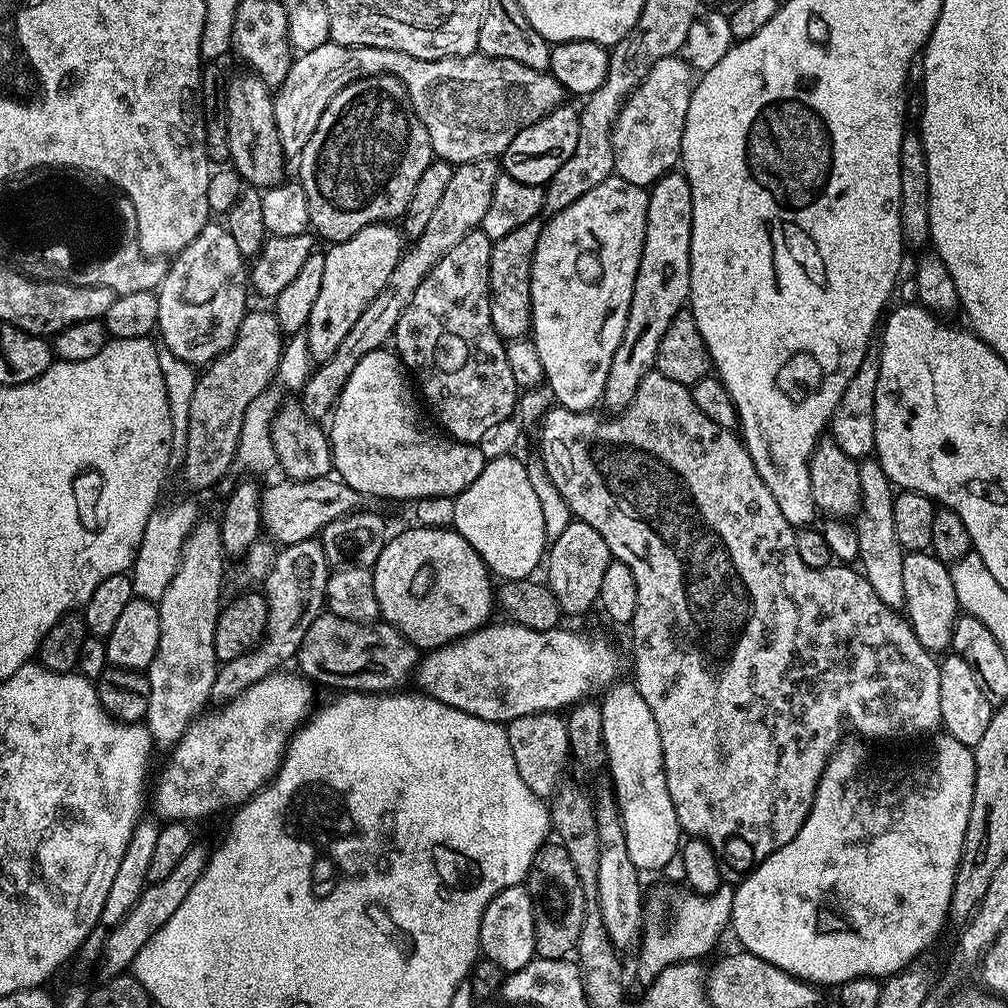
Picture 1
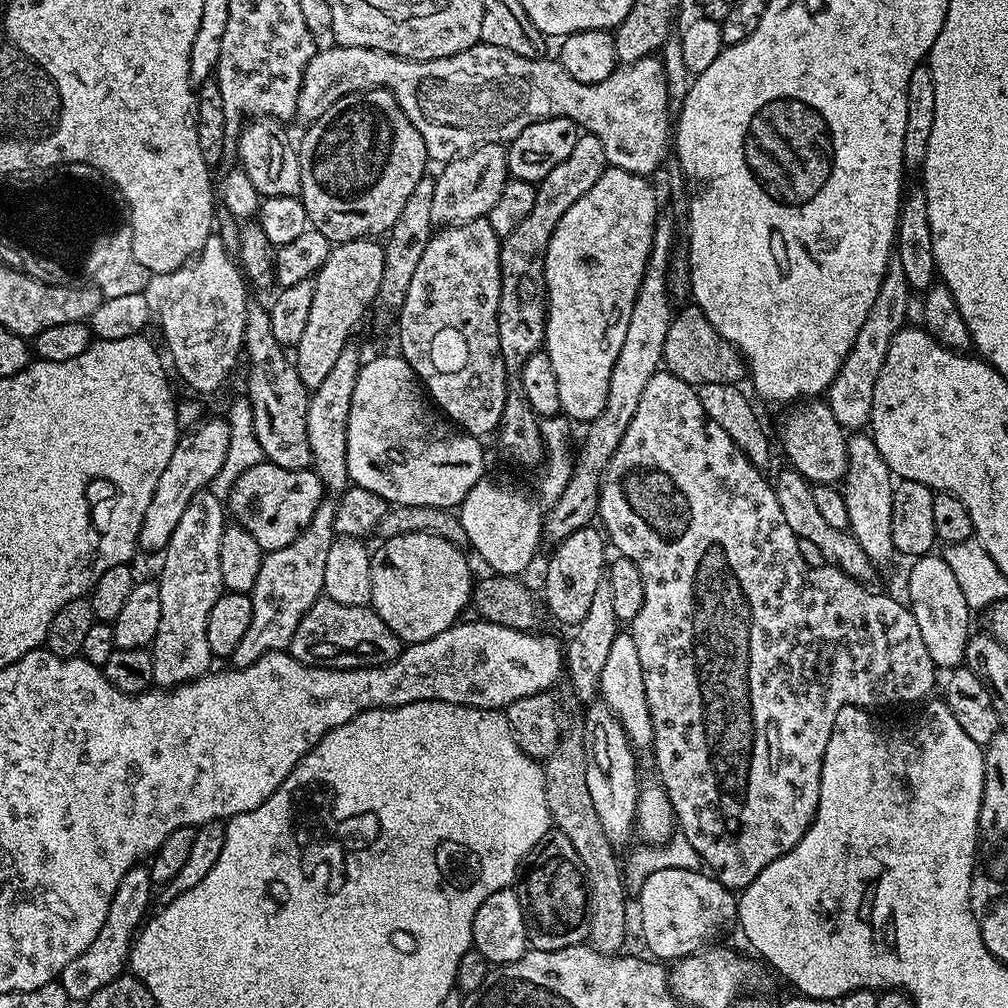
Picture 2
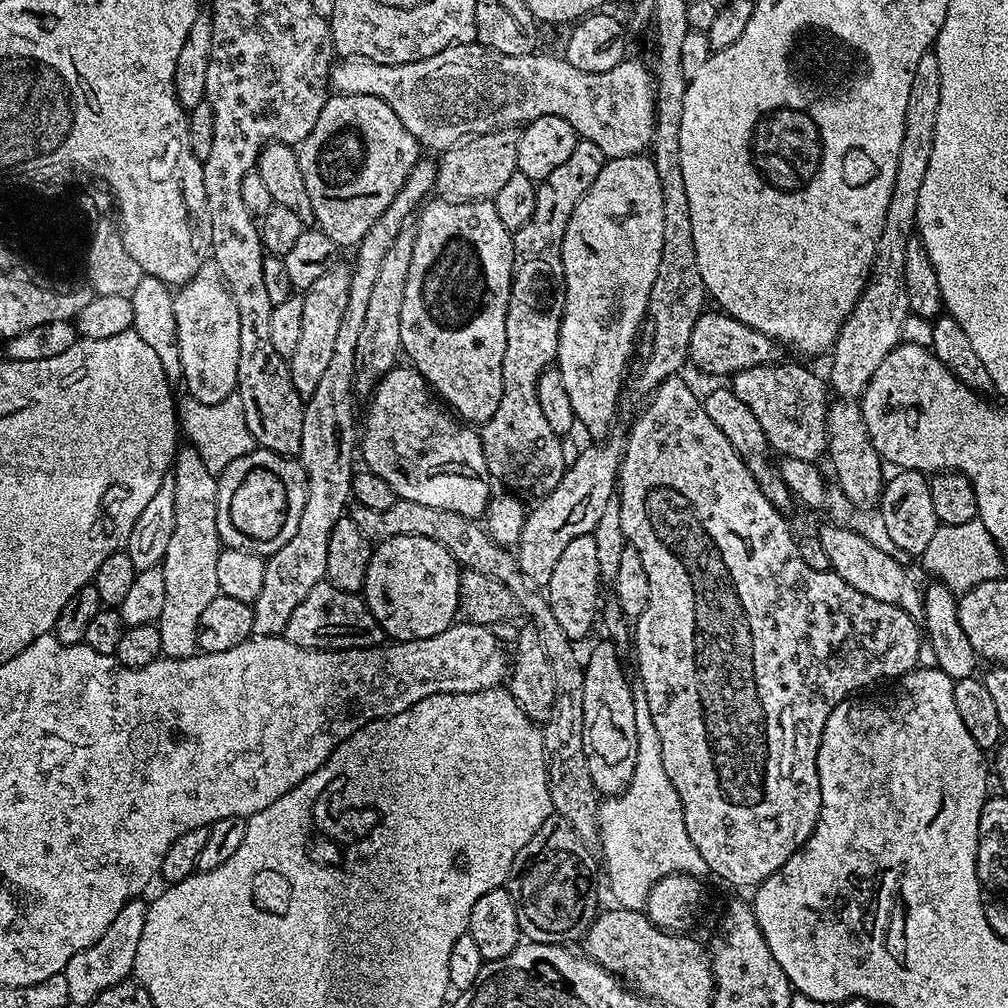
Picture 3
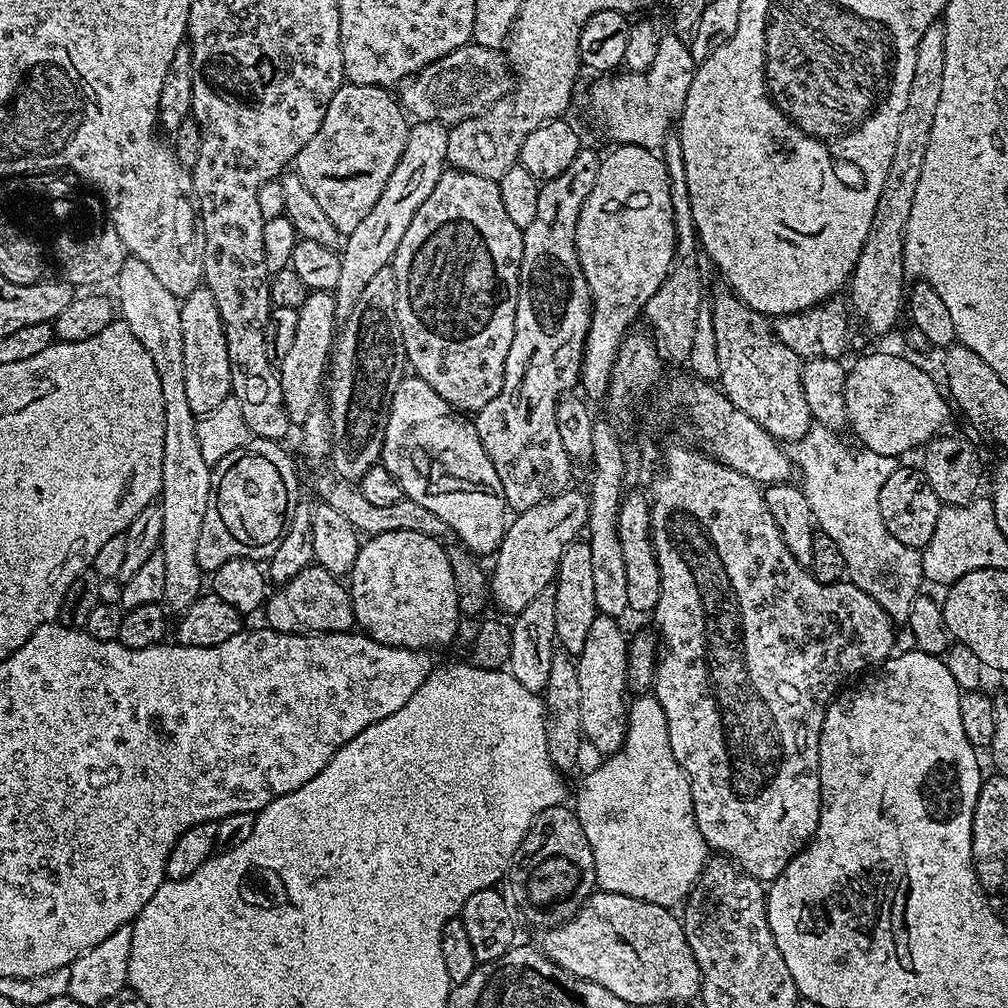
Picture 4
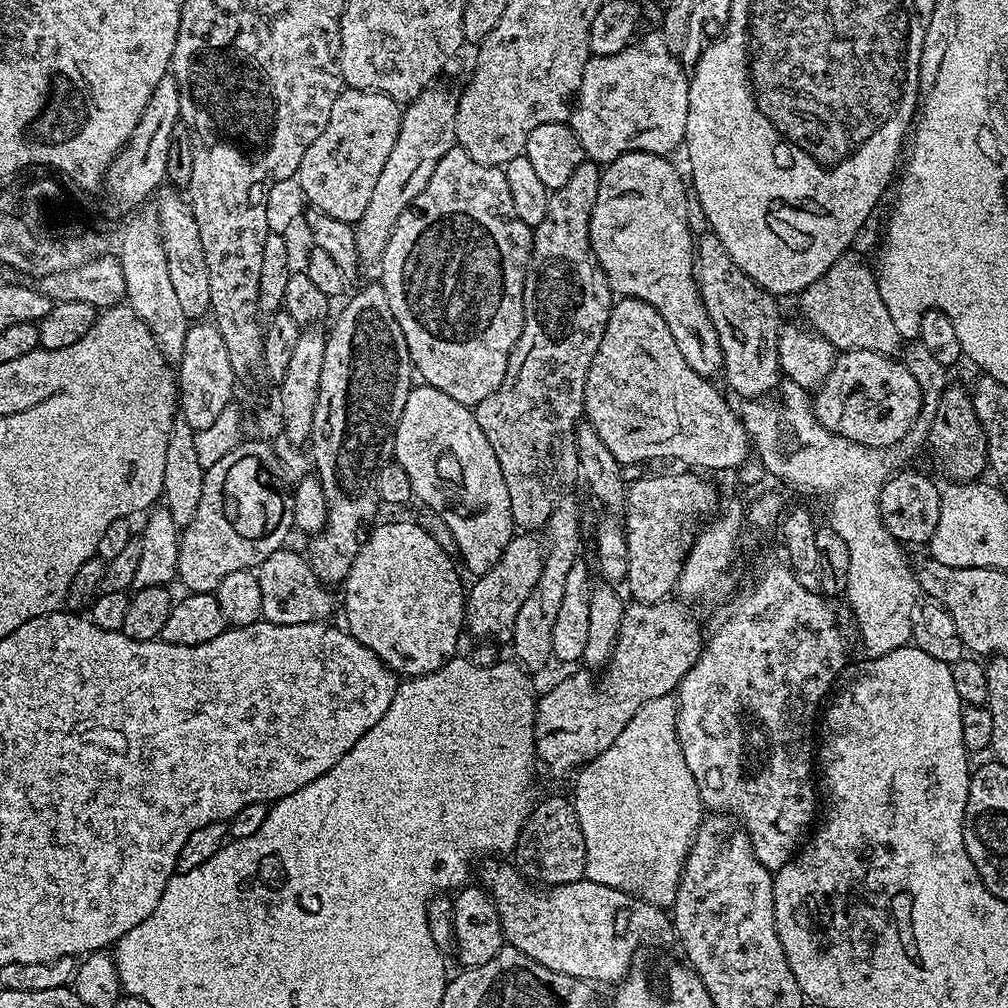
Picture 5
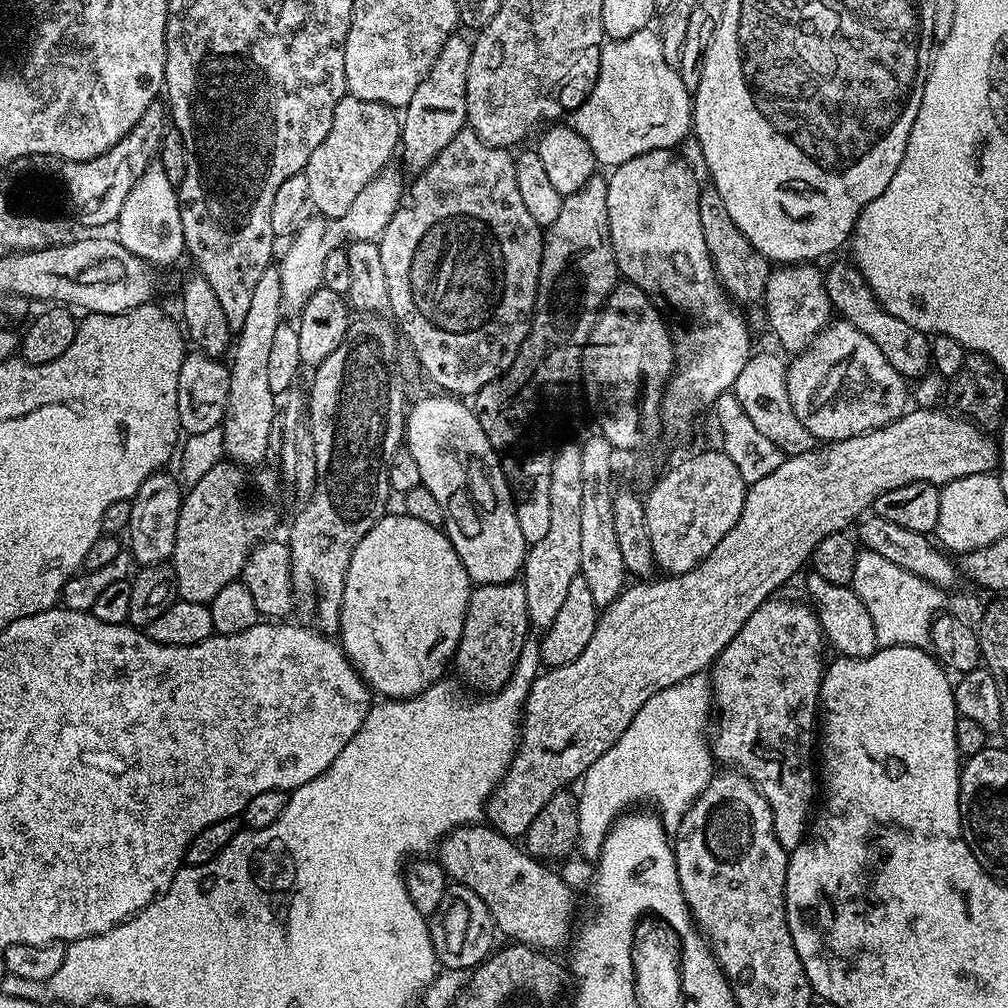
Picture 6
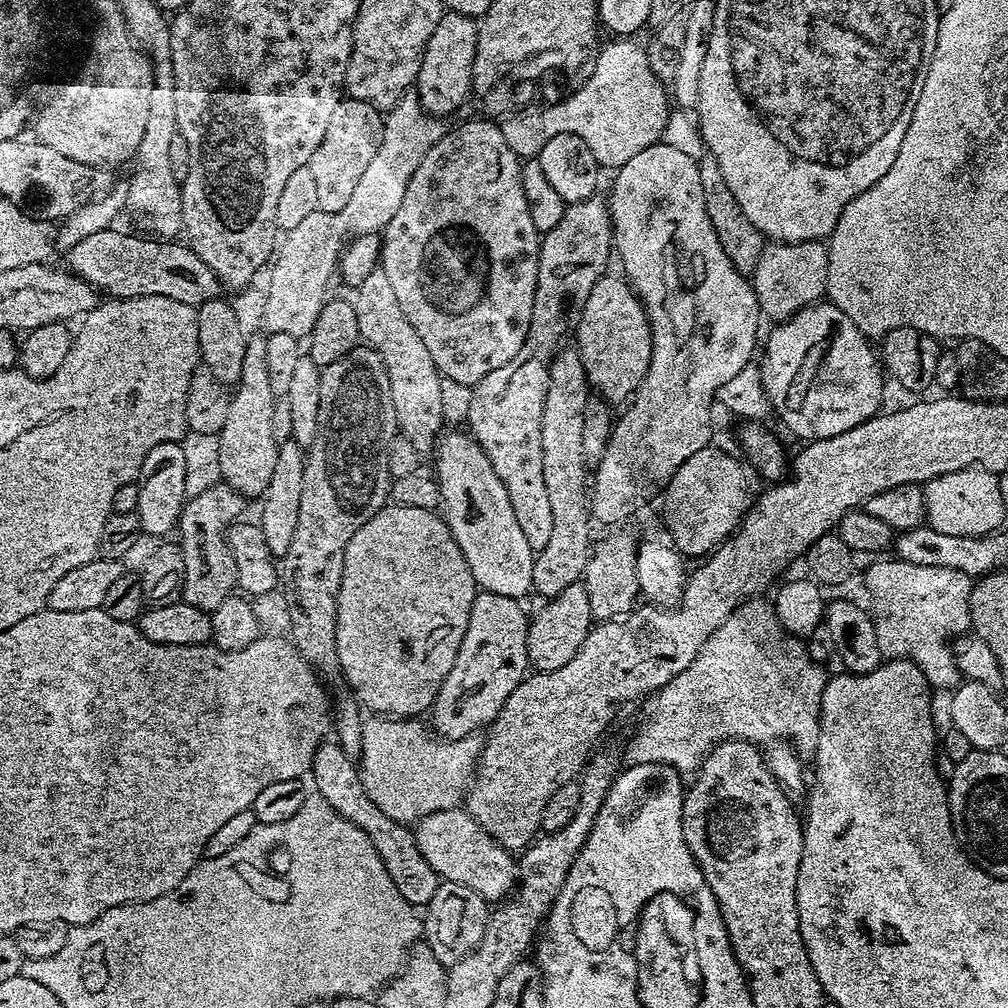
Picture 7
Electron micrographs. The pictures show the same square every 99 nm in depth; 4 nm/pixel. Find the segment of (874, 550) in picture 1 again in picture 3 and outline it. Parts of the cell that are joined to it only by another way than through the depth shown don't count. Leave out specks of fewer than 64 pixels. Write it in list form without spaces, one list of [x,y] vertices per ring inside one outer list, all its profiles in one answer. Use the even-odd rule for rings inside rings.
[[[836,398],[828,405],[828,450],[827,459],[832,459],[836,471],[839,491],[844,493],[854,506],[872,506],[879,501],[886,483],[885,461],[880,459],[878,450],[866,430],[866,418],[860,413],[856,400]]]

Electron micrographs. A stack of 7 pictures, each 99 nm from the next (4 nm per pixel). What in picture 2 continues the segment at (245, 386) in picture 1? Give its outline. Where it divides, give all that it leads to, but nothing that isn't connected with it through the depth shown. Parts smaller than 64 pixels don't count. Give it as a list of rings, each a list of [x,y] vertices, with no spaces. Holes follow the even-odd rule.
[[[224,418],[201,419],[199,424],[177,439],[174,454],[170,454],[170,462],[166,470],[162,470],[158,486],[154,486],[154,498],[150,498],[146,518],[142,518],[142,530],[138,530],[138,548],[141,553],[160,554],[168,547],[170,534],[174,534],[174,526],[178,526],[186,506],[190,506],[190,498],[205,491],[222,470],[222,462],[226,462],[226,450],[230,450],[230,426]]]

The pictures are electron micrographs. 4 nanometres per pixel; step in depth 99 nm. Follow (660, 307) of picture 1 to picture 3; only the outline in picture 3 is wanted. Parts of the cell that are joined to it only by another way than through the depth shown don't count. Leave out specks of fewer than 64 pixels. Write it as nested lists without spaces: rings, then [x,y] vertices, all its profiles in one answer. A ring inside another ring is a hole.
[[[609,435],[603,442],[589,443],[589,448],[581,447],[577,460],[565,467],[562,482],[558,482],[558,486],[554,486],[554,490],[550,490],[545,496],[539,497],[533,503],[536,505],[527,513],[520,540],[514,545],[514,553],[522,573],[532,578],[539,586],[547,586],[550,582],[554,566],[557,565],[558,558],[561,557],[566,546],[569,546],[570,542],[580,535],[592,535],[593,530],[598,526],[598,518],[602,518],[602,510],[606,510],[606,506],[613,503],[614,493],[618,488],[620,463],[624,457],[626,445],[625,437],[616,435]]]

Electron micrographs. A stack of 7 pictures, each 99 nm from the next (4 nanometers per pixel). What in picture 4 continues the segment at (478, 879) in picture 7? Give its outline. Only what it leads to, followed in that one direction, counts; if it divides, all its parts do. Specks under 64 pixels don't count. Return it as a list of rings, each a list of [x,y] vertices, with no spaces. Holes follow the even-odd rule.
[[[593,891],[588,900],[571,916],[566,923],[557,928],[547,929],[538,941],[538,947],[545,956],[549,956],[562,970],[574,974],[583,980],[598,982],[598,986],[606,986],[610,994],[622,998],[622,1002],[630,1002],[634,1006],[640,1004],[680,1004],[683,1000],[697,999],[700,990],[700,971],[698,962],[690,950],[690,942],[684,937],[684,925],[675,911],[658,906],[654,902],[646,902],[638,898],[630,898],[626,894]]]

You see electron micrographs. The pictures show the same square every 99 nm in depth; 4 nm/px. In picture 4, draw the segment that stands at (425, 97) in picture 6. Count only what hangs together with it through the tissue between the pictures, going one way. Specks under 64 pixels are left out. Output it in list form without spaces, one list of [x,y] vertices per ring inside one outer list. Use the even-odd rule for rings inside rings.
[[[416,122],[411,125],[402,158],[398,158],[398,166],[394,166],[394,174],[390,174],[386,190],[382,190],[378,202],[374,202],[370,214],[362,218],[354,231],[347,233],[339,249],[342,271],[334,293],[337,321],[350,318],[354,302],[358,302],[362,290],[366,290],[366,285],[374,279],[374,274],[391,265],[398,250],[398,242],[402,242],[406,229],[410,226],[410,218],[414,218],[418,206],[422,206],[422,202],[430,198],[430,190],[438,186],[438,178],[446,170],[447,141],[448,128],[445,125],[435,122]]]

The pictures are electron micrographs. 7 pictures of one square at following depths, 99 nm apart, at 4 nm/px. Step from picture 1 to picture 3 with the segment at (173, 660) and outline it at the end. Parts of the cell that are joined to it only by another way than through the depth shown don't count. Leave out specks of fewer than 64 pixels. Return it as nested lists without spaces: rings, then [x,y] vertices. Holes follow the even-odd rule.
[[[184,446],[176,453],[170,469],[174,482],[174,530],[170,534],[170,546],[164,555],[166,578],[166,603],[158,621],[162,638],[161,653],[174,658],[197,655],[196,631],[202,610],[220,595],[218,586],[218,554],[221,550],[220,535],[216,530],[216,481],[217,473],[206,470],[198,450]]]

